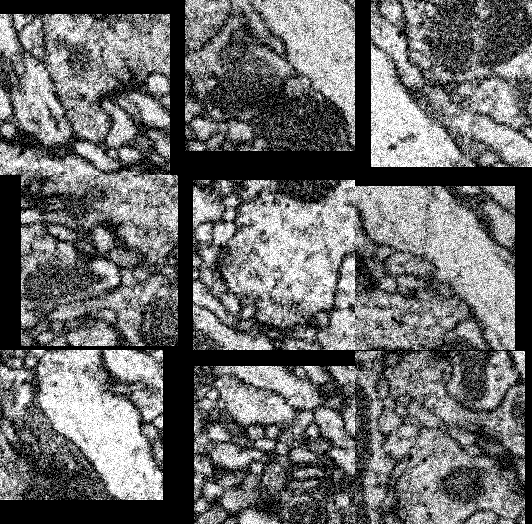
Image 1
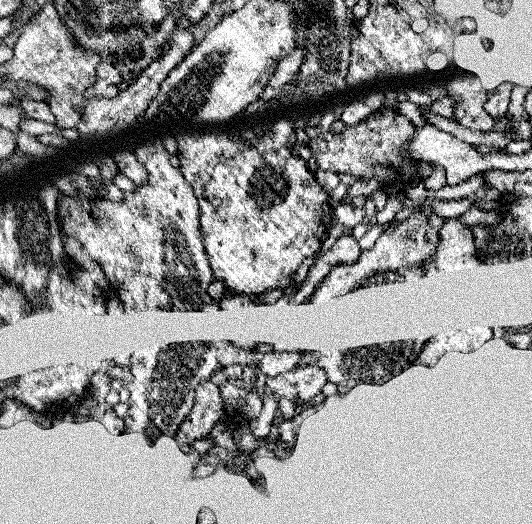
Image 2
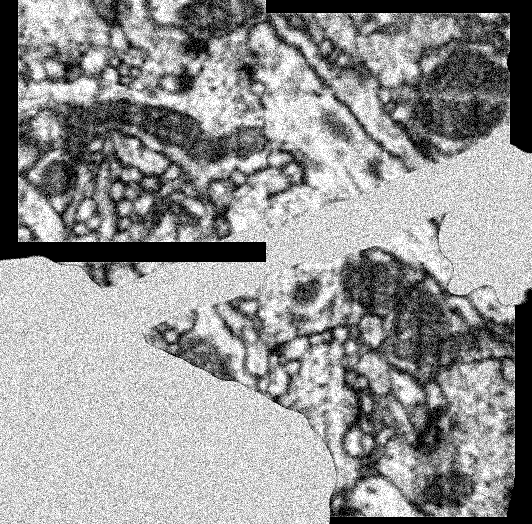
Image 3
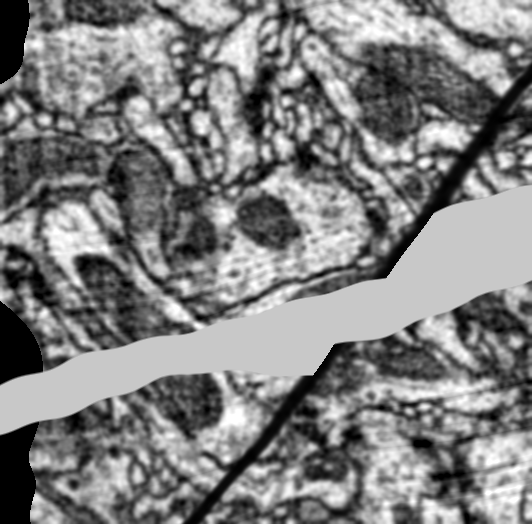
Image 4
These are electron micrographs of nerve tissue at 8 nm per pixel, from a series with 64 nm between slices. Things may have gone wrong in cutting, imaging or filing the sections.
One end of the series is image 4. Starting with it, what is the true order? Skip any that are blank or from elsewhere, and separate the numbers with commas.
4, 2, 3, 1

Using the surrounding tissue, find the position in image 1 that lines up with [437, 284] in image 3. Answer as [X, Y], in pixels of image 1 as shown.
[297, 71]

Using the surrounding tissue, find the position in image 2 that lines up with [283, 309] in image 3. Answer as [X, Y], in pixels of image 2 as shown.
[287, 207]

